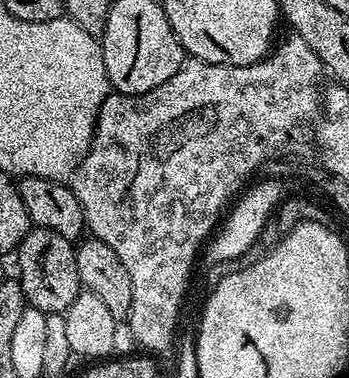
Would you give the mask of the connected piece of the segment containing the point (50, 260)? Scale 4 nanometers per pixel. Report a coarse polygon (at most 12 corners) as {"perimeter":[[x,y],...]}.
{"perimeter":[[33,227],[17,248],[29,307],[64,314],[80,296],[73,241]]}

